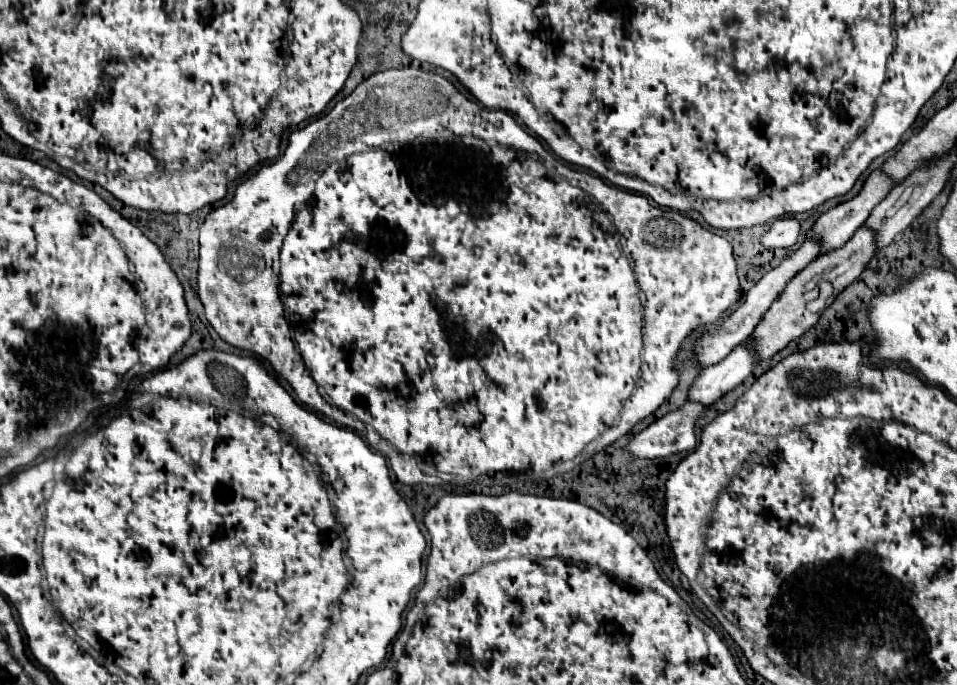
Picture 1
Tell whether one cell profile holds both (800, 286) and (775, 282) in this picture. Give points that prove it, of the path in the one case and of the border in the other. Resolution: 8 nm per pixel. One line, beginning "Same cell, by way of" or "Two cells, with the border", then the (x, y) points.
Two cells, with the border (774, 302), (778, 301), (780, 294), (786, 289), (787, 283), (790, 283), (790, 280), (793, 280), (796, 274), (799, 274), (806, 268)

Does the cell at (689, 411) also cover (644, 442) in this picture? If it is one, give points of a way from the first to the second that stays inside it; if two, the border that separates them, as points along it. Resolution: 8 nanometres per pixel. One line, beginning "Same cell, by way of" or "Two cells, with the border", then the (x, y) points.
Same cell, by way of (662, 425)

